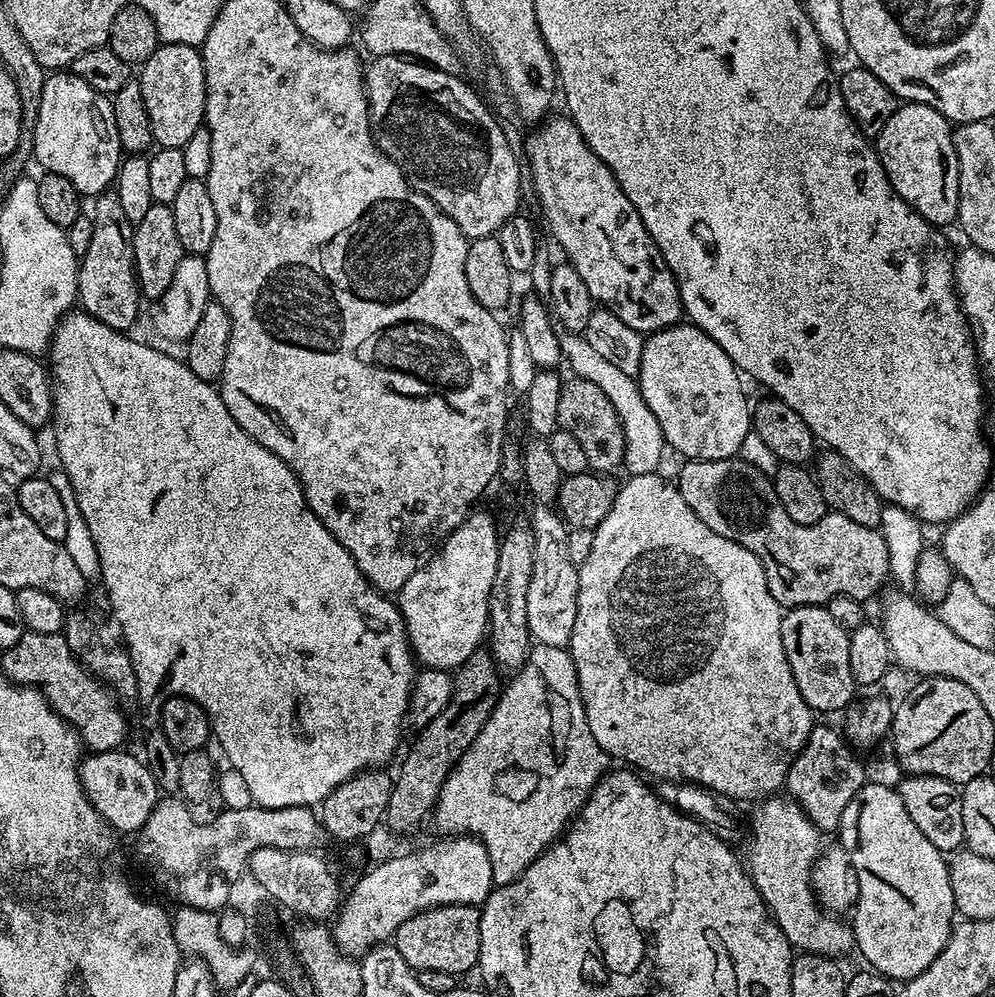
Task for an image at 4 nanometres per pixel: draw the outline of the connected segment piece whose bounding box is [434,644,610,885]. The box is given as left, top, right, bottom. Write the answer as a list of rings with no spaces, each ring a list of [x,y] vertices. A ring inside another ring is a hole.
[[[536,644],[529,651],[527,658],[524,660],[524,665],[509,680],[512,681],[509,684],[507,681],[506,687],[501,691],[496,706],[492,709],[492,713],[488,715],[488,720],[482,726],[482,730],[472,739],[472,745],[464,751],[456,767],[449,772],[434,809],[434,820],[436,816],[437,826],[445,828],[445,833],[467,834],[475,836],[476,839],[483,842],[490,854],[492,878],[497,885],[514,882],[526,870],[526,866],[530,866],[539,856],[548,851],[557,840],[563,837],[572,821],[580,815],[580,809],[584,807],[588,796],[592,793],[594,786],[604,775],[609,767],[608,763],[610,763],[608,753],[600,749],[598,742],[594,742],[594,734],[590,734],[590,726],[586,722],[586,714],[584,713],[584,703],[580,697],[580,687],[576,681],[572,653],[567,648]]]

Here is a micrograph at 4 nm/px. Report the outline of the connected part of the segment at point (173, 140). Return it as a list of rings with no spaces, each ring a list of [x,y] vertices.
[[[161,43],[138,72],[143,104],[150,117],[153,141],[164,148],[181,148],[203,125],[205,68],[203,53],[181,43]]]

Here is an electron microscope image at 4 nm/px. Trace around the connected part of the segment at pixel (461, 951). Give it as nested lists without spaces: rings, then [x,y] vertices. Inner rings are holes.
[[[450,904],[425,908],[397,930],[394,946],[413,970],[442,970],[459,977],[480,962],[480,908],[470,904]]]

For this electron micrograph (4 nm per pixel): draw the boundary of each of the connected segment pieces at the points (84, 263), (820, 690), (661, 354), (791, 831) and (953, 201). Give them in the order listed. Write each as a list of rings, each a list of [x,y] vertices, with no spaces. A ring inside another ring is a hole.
[[[114,190],[100,193],[91,201],[92,229],[94,238],[90,238],[90,250],[79,261],[78,304],[83,311],[89,312],[98,322],[114,330],[124,332],[136,320],[140,312],[142,297],[140,283],[136,281],[136,263],[132,249],[134,226],[122,211],[122,202]]]
[[[807,604],[801,608],[787,609],[782,615],[782,650],[786,650],[786,662],[790,662],[790,670],[794,674],[794,682],[798,686],[798,694],[810,707],[813,713],[836,712],[847,709],[853,703],[852,695],[858,691],[854,674],[850,670],[849,632],[834,618],[830,618],[827,607],[819,604]]]
[[[681,322],[668,328],[663,328],[662,331],[651,333],[644,341],[642,360],[636,375],[636,382],[638,382],[636,384],[637,391],[640,391],[643,396],[643,401],[653,411],[654,418],[657,419],[659,426],[662,427],[664,441],[671,449],[673,447],[685,459],[716,461],[731,460],[739,457],[740,447],[742,446],[742,442],[745,441],[746,434],[753,431],[753,409],[750,407],[747,394],[744,393],[743,382],[745,383],[745,381],[742,379],[740,369],[737,368],[734,361],[726,354],[726,350],[722,350],[722,346],[718,346],[702,329],[690,322]]]
[[[773,794],[757,803],[756,808],[752,812],[752,833],[748,836],[748,860],[746,856],[746,867],[748,874],[751,876],[754,886],[758,890],[758,894],[764,899],[764,905],[768,908],[768,912],[772,915],[772,920],[780,927],[782,934],[792,945],[793,949],[799,950],[801,953],[812,952],[816,956],[830,956],[833,958],[841,958],[849,951],[850,953],[854,948],[854,941],[852,938],[852,925],[845,922],[844,924],[839,915],[833,914],[830,911],[825,911],[817,901],[816,893],[812,889],[812,868],[815,866],[815,862],[818,856],[822,852],[822,845],[820,846],[820,839],[822,839],[822,833],[819,828],[814,826],[814,822],[810,822],[810,818],[800,809],[799,804],[795,800],[789,798],[784,794]]]
[[[901,103],[886,126],[874,138],[876,155],[886,170],[890,186],[926,222],[945,226],[957,219],[958,154],[954,150],[953,125],[925,104]]]

